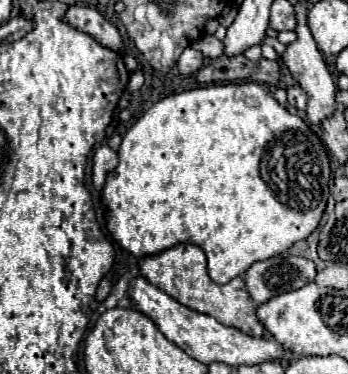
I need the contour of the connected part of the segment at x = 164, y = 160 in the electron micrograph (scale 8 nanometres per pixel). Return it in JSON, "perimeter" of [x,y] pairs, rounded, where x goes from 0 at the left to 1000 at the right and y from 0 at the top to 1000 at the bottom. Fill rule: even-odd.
{"perimeter":[[[713,217],[690,227],[603,227],[603,233],[563,233],[546,243],[523,243],[489,259],[471,259],[448,281],[437,281],[385,334],[379,345],[356,361],[351,388],[339,398],[345,436],[328,452],[328,463],[305,479],[299,500],[299,543],[310,553],[305,591],[310,591],[310,618],[322,634],[379,682],[414,687],[414,682],[443,682],[454,671],[471,671],[483,660],[500,660],[506,650],[546,644],[557,655],[575,655],[598,687],[598,735],[621,757],[655,757],[661,746],[695,735],[724,703],[764,698],[776,687],[793,687],[833,666],[851,644],[879,639],[920,596],[925,570],[937,559],[937,532],[943,532],[943,489],[948,489],[948,436],[943,414],[931,404],[925,377],[891,340],[851,307],[828,302],[822,286],[810,286],[759,227]]]}

